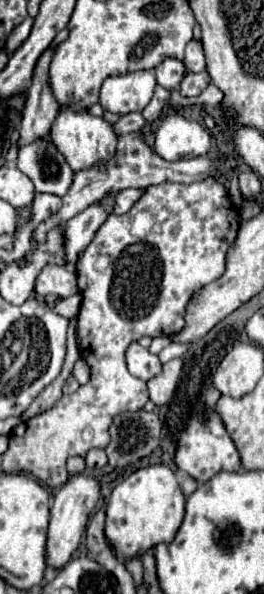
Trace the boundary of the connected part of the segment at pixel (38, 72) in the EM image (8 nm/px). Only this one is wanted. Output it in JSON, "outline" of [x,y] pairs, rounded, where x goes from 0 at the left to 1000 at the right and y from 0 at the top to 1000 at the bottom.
{"outline":[[[182,79],[136,103],[121,140],[106,146],[106,173],[91,180],[91,200],[76,210],[76,244],[121,241],[152,227],[182,227],[197,200],[212,200],[220,170],[189,150],[182,113],[205,93],[205,79]]]}

